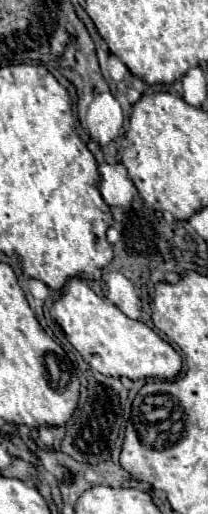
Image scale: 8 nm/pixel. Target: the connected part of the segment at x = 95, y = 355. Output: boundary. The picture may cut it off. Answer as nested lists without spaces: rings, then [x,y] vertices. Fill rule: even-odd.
[[[71,278],[65,284],[65,292],[51,308],[51,316],[59,322],[59,326],[65,330],[67,340],[73,344],[73,348],[83,356],[83,360],[97,372],[101,372],[103,376],[113,376],[113,378],[121,378],[127,376],[131,380],[139,380],[139,378],[161,378],[161,380],[173,380],[179,372],[181,372],[181,356],[171,348],[171,344],[167,344],[165,340],[161,340],[145,322],[139,320],[131,320],[127,318],[115,304],[111,304],[105,296],[97,296],[81,278]]]

